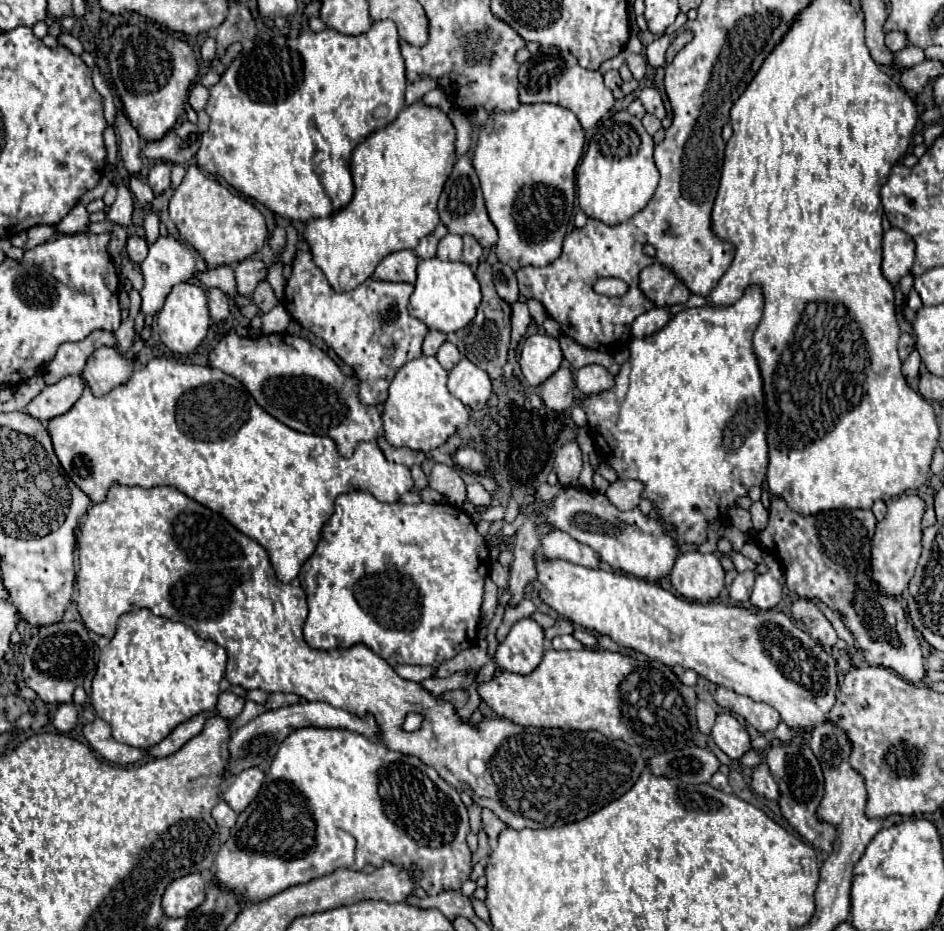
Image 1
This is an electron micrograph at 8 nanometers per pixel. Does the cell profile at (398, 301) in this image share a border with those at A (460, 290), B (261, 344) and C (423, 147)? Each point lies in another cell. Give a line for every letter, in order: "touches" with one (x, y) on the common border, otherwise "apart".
A: touches (411, 314)
B: touches (358, 392)
C: touches (326, 277)

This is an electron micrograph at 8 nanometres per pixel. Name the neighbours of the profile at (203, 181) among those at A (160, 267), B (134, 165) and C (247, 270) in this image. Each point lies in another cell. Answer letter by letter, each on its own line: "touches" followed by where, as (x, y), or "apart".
A: touches (196, 250)
B: apart
C: touches (244, 259)

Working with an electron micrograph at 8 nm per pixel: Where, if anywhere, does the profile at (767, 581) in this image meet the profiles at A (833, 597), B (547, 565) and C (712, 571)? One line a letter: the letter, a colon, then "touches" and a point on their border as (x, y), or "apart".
A: touches (781, 567)
B: touches (767, 609)
C: apart

